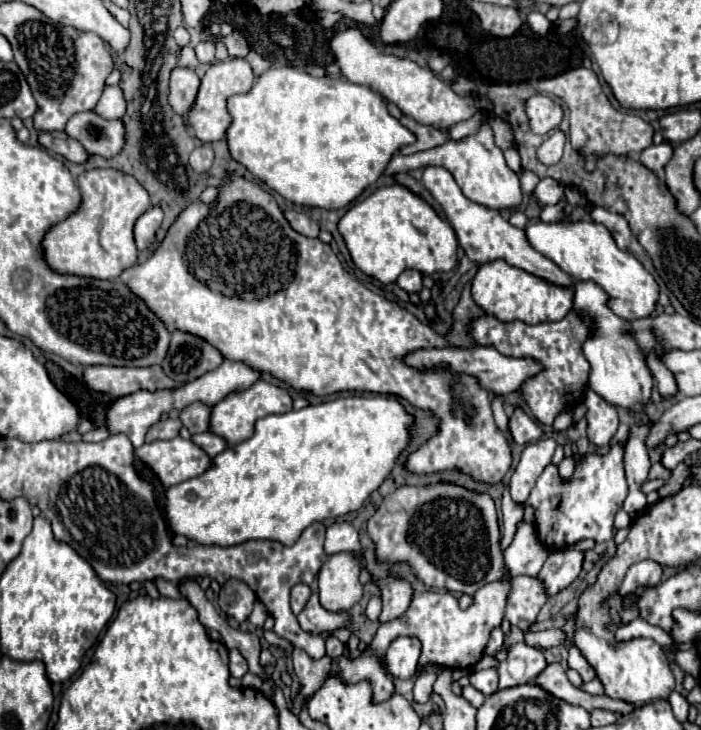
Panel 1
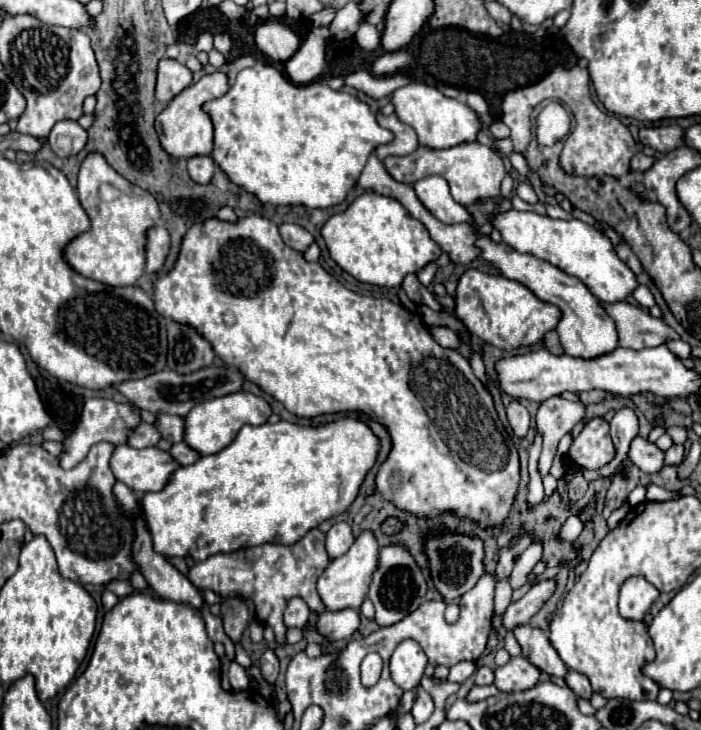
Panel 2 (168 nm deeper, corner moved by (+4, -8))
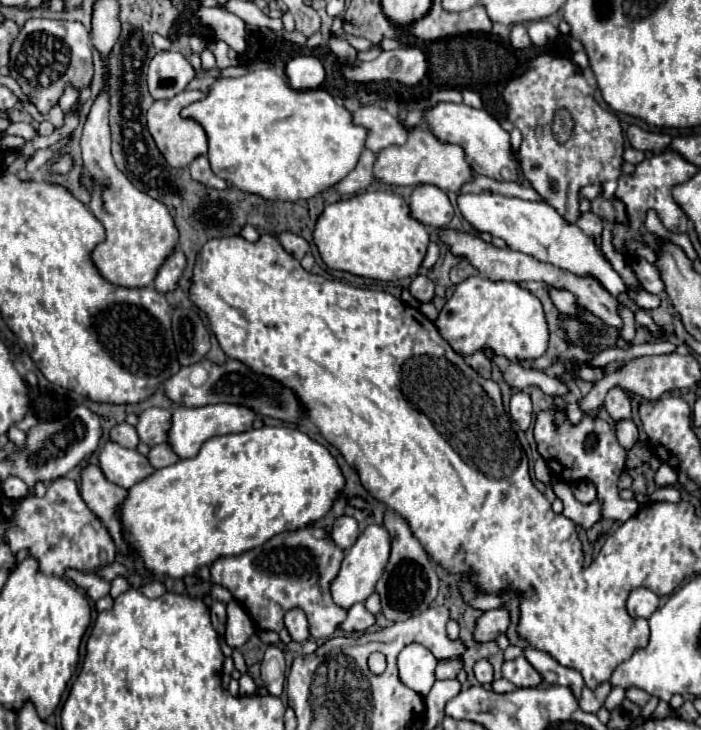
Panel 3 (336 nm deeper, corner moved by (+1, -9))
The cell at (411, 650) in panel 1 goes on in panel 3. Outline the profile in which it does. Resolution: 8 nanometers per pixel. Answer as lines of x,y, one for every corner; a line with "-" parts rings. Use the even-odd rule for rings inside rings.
409,644
399,654
399,678
405,686
415,690
421,696
427,696
433,682
435,682
435,666
437,658
421,646
421,644

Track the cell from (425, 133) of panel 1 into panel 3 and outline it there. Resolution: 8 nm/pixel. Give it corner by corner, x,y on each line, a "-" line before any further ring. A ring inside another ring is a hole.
367,104
355,110
353,124
359,124
369,130
365,148
373,150
375,154
393,144
401,146
407,140
407,130
397,122
395,116
391,116
385,108
377,104

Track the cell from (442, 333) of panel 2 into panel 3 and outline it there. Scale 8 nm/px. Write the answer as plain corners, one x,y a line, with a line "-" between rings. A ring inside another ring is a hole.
475,352
475,354
471,354
471,356
465,356
465,362
467,362
477,374
481,374
483,378
491,378
491,366
493,366
493,362
491,362
483,352

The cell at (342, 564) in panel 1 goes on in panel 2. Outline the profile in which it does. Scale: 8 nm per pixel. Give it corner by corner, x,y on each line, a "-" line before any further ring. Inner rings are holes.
364,531
354,541
354,545
348,549
348,553
330,561
330,565
318,579
318,593
320,593
320,599
326,607
326,611
360,609
360,605
368,593
370,577
372,577
372,571
376,569
376,565
378,565
378,543
370,531

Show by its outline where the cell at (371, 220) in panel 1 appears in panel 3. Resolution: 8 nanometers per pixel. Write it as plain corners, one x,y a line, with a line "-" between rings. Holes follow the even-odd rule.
373,190
325,206
315,222
313,242
323,262
333,270
373,280
399,280
417,274
425,258
429,232
409,216
409,206
399,194

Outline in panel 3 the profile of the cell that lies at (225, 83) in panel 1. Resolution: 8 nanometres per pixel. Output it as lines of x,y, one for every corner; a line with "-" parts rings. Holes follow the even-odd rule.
183,90
181,94
175,94
171,100
155,100
151,104
151,108
147,110
147,128
149,128
149,132
151,132
151,136
153,136
155,144
157,144
157,148
165,156
165,160
171,166
175,166
175,168
187,166
197,156
207,154
207,136
205,136
205,130
195,120
187,120
187,118
179,116
179,112
185,106
189,106
195,100
201,100
203,96
205,96
203,92

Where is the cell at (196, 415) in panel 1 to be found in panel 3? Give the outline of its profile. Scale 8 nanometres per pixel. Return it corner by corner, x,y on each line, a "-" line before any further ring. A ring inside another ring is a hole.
147,408
139,414
139,422
135,426
139,440
147,446
163,444
167,440
167,430
171,422
171,412
165,408

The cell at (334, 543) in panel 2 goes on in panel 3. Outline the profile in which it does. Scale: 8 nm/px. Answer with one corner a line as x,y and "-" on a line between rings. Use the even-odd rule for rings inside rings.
351,516
337,518
333,524
333,530
331,530
331,536
339,548
349,550
355,544
355,540
359,538
359,528
357,528
355,518
351,518

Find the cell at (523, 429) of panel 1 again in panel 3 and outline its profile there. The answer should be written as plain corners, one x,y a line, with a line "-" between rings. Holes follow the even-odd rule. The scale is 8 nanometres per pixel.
515,392
511,396
511,406
509,406
511,418
519,424
521,430
527,430
533,422
533,410
531,410
531,398
527,392

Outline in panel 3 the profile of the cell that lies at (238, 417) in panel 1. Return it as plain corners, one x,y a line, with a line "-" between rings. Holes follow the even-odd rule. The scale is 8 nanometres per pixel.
217,404
217,406
201,406
197,410
185,410
185,406
177,406
171,412
171,428
169,428
169,438
167,444
173,446
173,452
179,458
193,458
203,442
215,436
225,436
225,434
239,434
251,428
255,420
255,414
245,408
245,406
235,406
235,404

